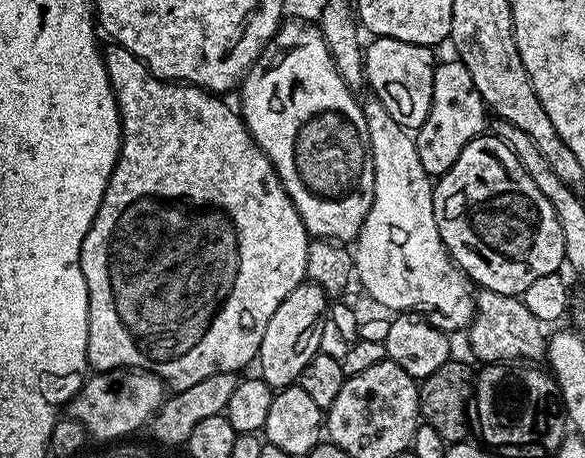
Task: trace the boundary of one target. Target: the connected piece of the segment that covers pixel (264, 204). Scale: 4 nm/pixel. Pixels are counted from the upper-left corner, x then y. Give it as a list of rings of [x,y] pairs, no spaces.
[[[112,44],[103,51],[104,63],[110,76],[112,90],[120,109],[120,155],[110,184],[102,196],[102,204],[82,240],[80,267],[88,289],[88,365],[93,371],[109,371],[131,368],[156,374],[169,391],[185,390],[206,376],[215,374],[236,374],[243,366],[257,361],[262,335],[270,316],[278,309],[278,304],[294,292],[306,278],[306,252],[310,235],[302,224],[302,216],[294,208],[278,172],[272,161],[262,152],[262,148],[246,128],[244,119],[235,109],[224,103],[223,97],[199,86],[182,82],[170,82],[148,71],[126,48]]]

